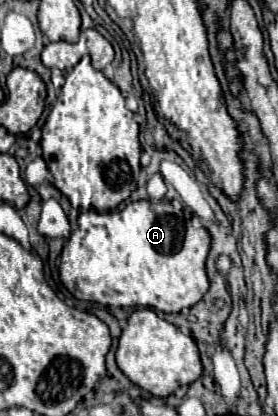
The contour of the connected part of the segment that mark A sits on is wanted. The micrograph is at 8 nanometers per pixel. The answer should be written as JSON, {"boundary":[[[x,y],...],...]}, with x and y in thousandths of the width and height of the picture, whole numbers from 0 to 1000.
{"boundary":[[[478,483],[442,507],[349,512],[313,507],[277,526],[270,550],[219,608],[212,661],[248,704],[291,724],[374,738],[536,738],[586,752],[644,752],[694,738],[752,695],[737,623],[752,608],[752,560],[694,526],[637,517],[622,493],[594,483]]]}

